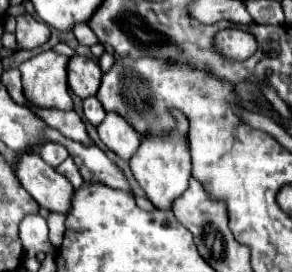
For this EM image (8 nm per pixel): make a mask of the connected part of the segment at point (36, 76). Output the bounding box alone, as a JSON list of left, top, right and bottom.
[20,50,72,110]

